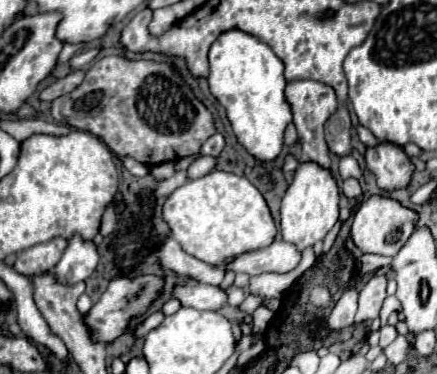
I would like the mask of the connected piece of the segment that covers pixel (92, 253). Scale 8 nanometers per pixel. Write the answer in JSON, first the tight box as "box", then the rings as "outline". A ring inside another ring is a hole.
{"box":[53,236,99,286],"outline":[[[73,236],[63,252],[59,264],[53,268],[57,282],[71,286],[81,280],[87,280],[99,262],[99,254],[93,242],[85,242],[79,236]]]}

